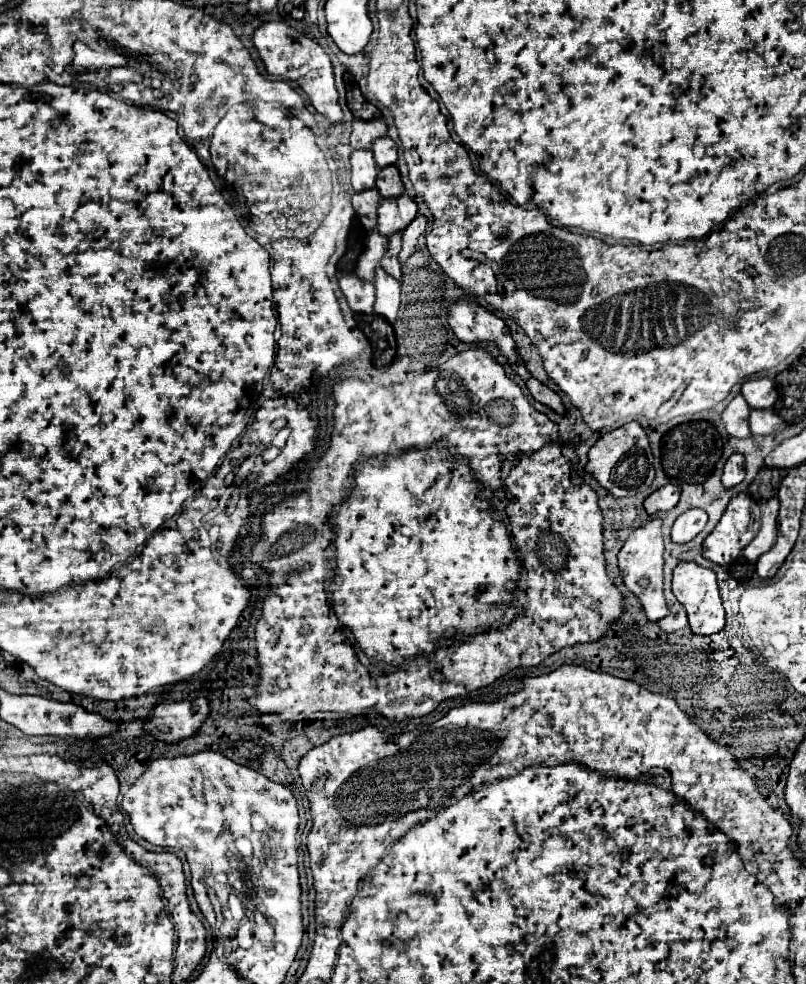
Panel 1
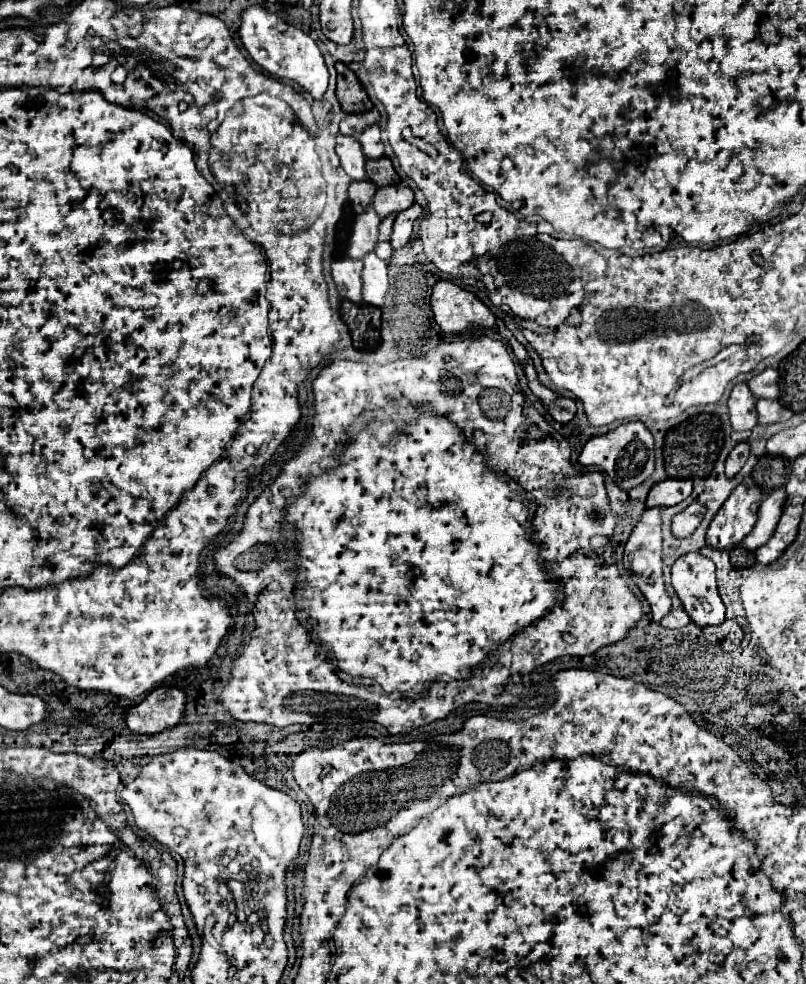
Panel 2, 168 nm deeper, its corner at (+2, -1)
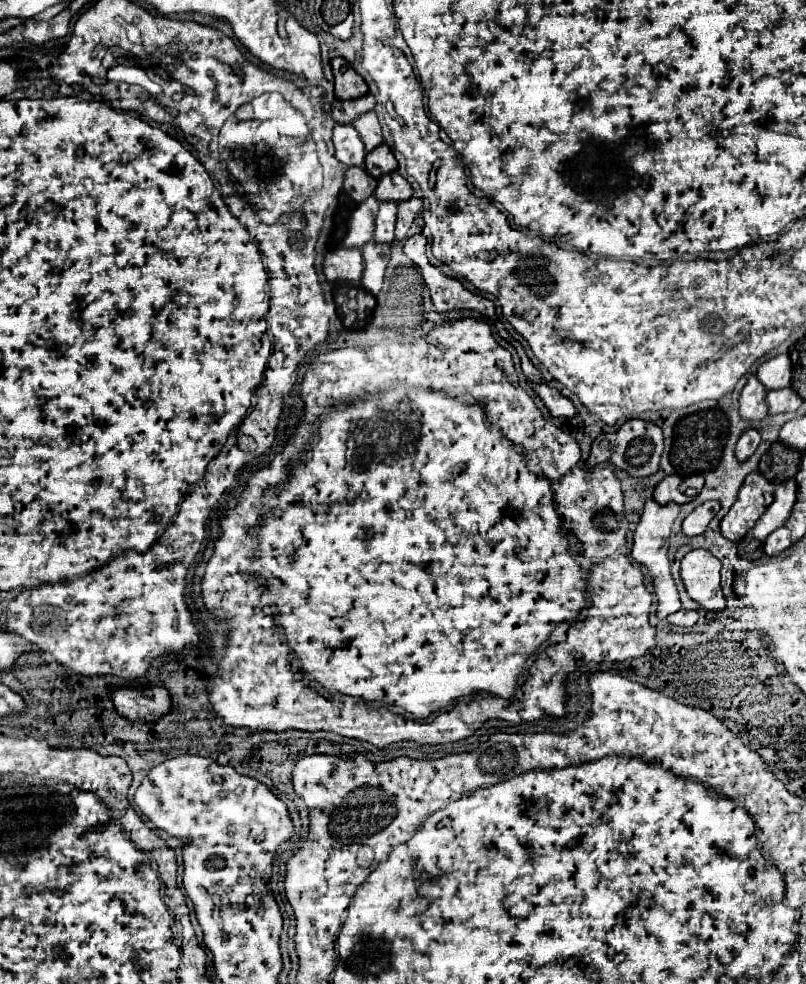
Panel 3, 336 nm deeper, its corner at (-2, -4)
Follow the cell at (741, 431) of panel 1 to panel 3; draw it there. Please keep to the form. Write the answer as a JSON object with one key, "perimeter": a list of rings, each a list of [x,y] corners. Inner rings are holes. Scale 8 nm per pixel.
{"perimeter":[[[751,376],[739,396],[739,416],[743,420],[763,420],[767,416],[765,394],[765,386],[757,380],[757,376]]]}

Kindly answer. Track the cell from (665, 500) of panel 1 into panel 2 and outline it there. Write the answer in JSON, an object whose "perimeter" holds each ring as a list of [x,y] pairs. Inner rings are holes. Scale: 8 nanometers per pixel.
{"perimeter":[[[665,479],[659,481],[647,497],[647,507],[671,507],[679,501],[687,499],[693,491],[693,483],[689,479]]]}

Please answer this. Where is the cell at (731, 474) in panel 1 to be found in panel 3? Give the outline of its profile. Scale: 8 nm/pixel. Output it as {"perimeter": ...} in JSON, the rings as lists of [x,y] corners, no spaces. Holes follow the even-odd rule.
{"perimeter":[[[749,428],[749,430],[739,438],[739,442],[737,442],[737,448],[735,448],[737,460],[739,460],[739,462],[745,462],[745,460],[757,450],[759,442],[761,442],[759,432],[753,430],[753,428]]]}

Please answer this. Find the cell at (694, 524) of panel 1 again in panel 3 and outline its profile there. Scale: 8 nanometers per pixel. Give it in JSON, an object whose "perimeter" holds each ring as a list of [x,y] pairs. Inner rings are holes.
{"perimeter":[[[705,502],[701,506],[697,506],[685,520],[683,520],[683,532],[685,536],[699,536],[701,532],[705,532],[707,524],[711,522],[711,518],[719,512],[719,502]]]}

